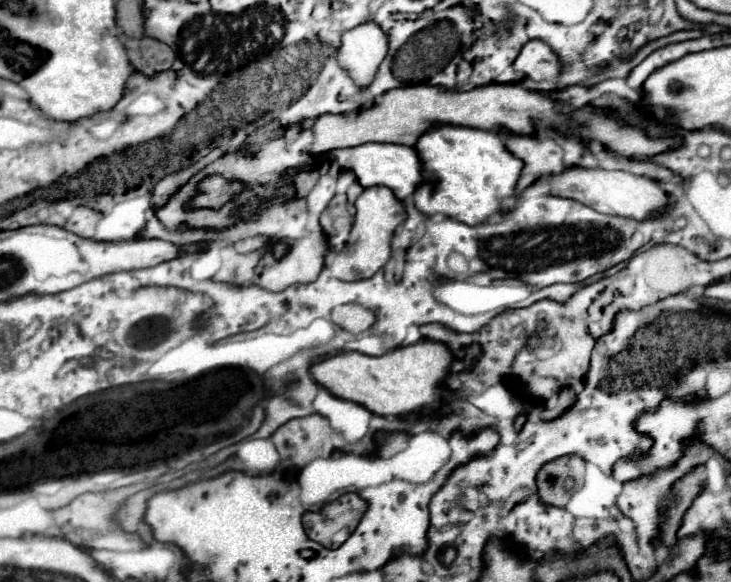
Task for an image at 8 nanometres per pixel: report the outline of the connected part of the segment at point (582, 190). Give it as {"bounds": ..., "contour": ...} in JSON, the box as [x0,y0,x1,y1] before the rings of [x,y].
{"bounds":[534,167,668,221],"contour":[[[566,167],[560,173],[542,175],[534,183],[546,183],[550,187],[550,195],[574,199],[582,205],[596,209],[598,213],[632,217],[638,221],[646,219],[650,213],[658,213],[668,201],[666,191],[652,179],[638,177],[628,171],[606,171],[600,167]]]}

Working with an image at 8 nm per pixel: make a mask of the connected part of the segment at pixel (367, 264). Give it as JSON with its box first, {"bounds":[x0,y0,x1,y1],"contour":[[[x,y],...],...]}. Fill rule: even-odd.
{"bounds":[332,187,406,281],"contour":[[[370,187],[364,189],[362,195],[354,203],[356,215],[352,223],[350,237],[346,241],[346,247],[334,255],[332,261],[332,275],[342,281],[358,281],[368,279],[376,271],[380,271],[388,259],[390,259],[390,241],[394,229],[406,219],[406,209],[402,201],[398,201],[390,189],[386,187]]]}

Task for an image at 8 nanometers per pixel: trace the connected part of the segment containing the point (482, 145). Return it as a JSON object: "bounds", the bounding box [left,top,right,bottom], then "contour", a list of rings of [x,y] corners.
{"bounds":[414,127,522,225],"contour":[[[430,127],[414,145],[426,167],[426,187],[414,191],[414,205],[424,215],[442,213],[466,225],[478,225],[500,211],[500,199],[516,193],[522,161],[506,151],[494,131],[474,131],[472,127]]]}

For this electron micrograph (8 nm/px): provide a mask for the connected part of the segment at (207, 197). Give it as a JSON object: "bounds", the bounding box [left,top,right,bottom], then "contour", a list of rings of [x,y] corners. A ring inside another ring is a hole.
{"bounds":[184,175,246,211],"contour":[[[208,175],[204,177],[194,197],[184,203],[186,211],[198,211],[198,209],[222,209],[226,203],[234,201],[242,191],[246,191],[246,183],[240,179],[226,179],[224,175]]]}

